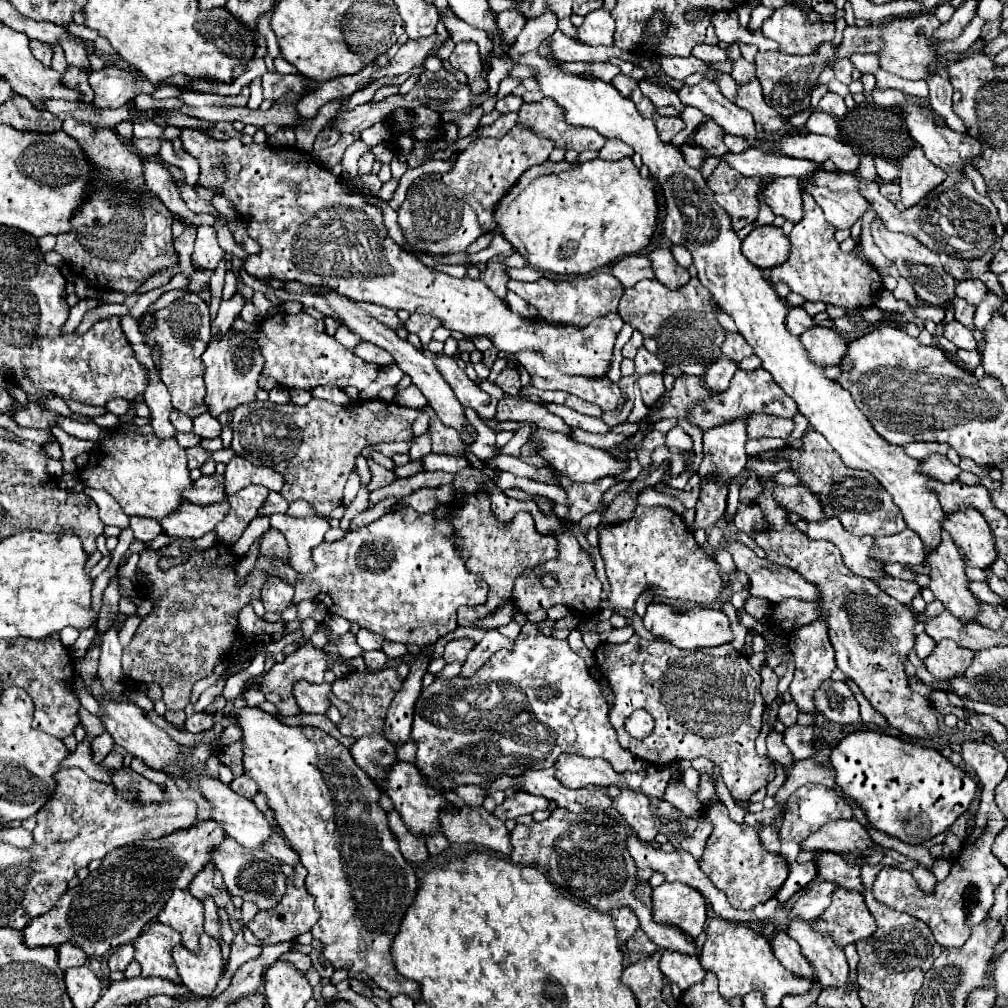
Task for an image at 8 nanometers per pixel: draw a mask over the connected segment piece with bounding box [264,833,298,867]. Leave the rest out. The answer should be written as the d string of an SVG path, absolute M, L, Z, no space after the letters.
M276 833L276 837L272 837L272 841L268 841L268 845L264 845L264 851L270 853L272 857L276 857L278 861L288 863L290 867L298 863L298 853L292 851L292 849L286 845L286 841L284 841L284 837L282 837L280 833Z

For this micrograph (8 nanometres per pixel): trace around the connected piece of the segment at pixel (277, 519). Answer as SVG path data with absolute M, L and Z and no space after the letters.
M274 513L270 515L270 525L274 529L278 529L284 537L286 537L286 543L288 543L288 549L290 549L290 557L288 557L288 563L292 569L296 569L298 573L308 573L314 569L314 563L312 563L312 549L324 541L324 533L330 529L328 521L324 517L290 517L290 515L282 515L282 513Z

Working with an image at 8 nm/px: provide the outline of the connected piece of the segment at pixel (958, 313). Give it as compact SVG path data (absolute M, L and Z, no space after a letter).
M954 297L952 299L952 307L954 307L954 317L958 323L962 325L968 325L968 329L976 329L974 325L974 305L970 305L968 301L960 299L960 297Z

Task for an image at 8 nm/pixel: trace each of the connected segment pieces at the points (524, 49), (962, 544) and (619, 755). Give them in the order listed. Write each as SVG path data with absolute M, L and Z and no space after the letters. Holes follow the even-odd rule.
M544 11L540 17L528 19L522 33L516 37L516 43L512 45L512 57L518 59L520 55L534 51L540 47L540 43L556 31L556 15L552 11Z
M970 505L968 509L958 509L956 513L946 515L942 529L950 533L968 567L984 569L990 567L998 557L994 549L994 535L988 529L988 523L984 521L982 513Z
M526 623L526 625L522 627L520 635L518 635L516 641L514 641L514 651L512 651L512 653L506 651L506 649L496 651L496 653L486 661L486 665L480 669L480 673L476 673L476 677L456 677L456 679L440 679L440 677L438 677L430 687L424 687L424 689L422 689L422 695L418 697L418 701L416 701L416 705L414 705L414 723L412 723L412 733L410 733L410 737L416 741L414 765L420 769L420 775L422 775L428 783L432 783L434 779L438 779L438 783L442 785L444 791L454 791L454 789L460 787L460 785L484 785L484 783L494 781L496 777L506 775L508 771L514 771L514 769L542 769L542 767L554 767L556 757L560 757L560 755L564 755L564 753L576 753L576 755L582 755L582 757L588 757L588 759L592 759L592 757L602 757L602 759L606 759L606 761L616 769L616 772L620 774L625 772L626 769L630 772L637 772L646 771L648 768L647 762L641 759L634 759L632 753L624 751L624 749L618 745L618 741L616 741L616 731L612 729L612 723L610 723L610 719L608 719L606 697L604 697L600 685L590 677L584 659L580 659L580 657L570 649L568 641L560 641L560 639L554 639L554 637L546 637L546 635L542 635L540 631L536 631L536 625L534 625L534 623ZM480 741L486 745L486 747L484 747L484 749L486 749L484 753L488 753L490 757L492 757L492 753L494 753L494 757L496 757L496 753L502 755L502 763L480 763L478 757L470 755L470 749L472 749L476 743L480 743Z

